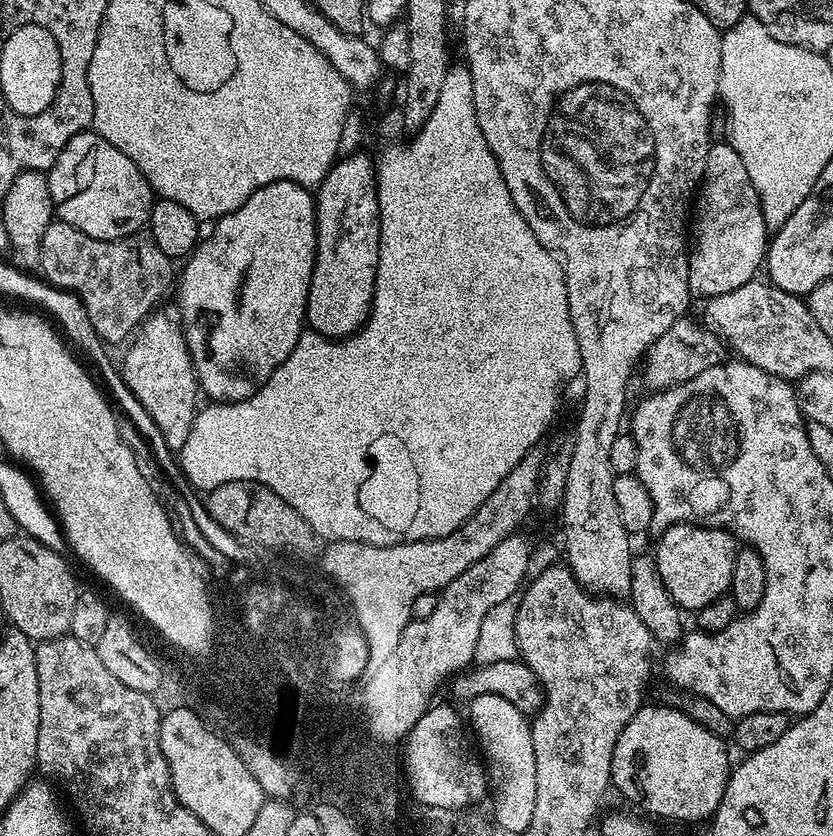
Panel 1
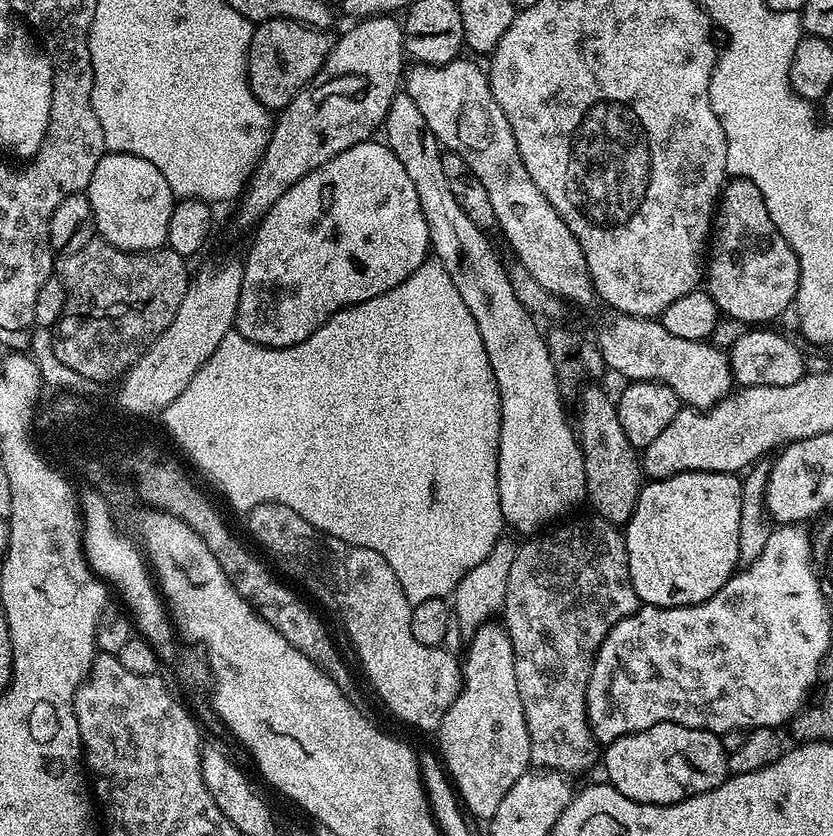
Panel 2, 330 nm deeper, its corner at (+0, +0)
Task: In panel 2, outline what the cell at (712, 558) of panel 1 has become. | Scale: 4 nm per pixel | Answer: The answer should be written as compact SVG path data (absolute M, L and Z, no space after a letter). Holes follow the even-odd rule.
M683 472L667 476L661 480L649 479L641 487L638 502L634 506L634 514L629 518L623 529L624 545L630 566L630 583L634 586L636 596L641 605L654 608L685 608L691 604L706 602L737 571L740 564L740 550L738 548L738 528L742 522L742 480L739 475L730 472Z

